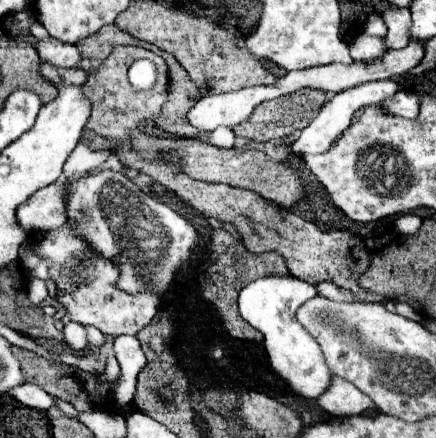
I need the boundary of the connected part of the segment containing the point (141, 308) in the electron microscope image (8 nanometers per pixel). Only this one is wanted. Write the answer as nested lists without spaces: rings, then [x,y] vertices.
[[[68,226],[42,232],[42,238],[34,240],[38,244],[38,252],[54,260],[54,268],[50,270],[50,274],[56,286],[66,290],[66,296],[56,300],[62,302],[74,322],[94,326],[108,336],[138,334],[160,309],[161,300],[154,294],[126,294],[114,288],[114,280],[118,278],[116,264],[112,264],[110,260],[98,260],[96,252],[90,252],[88,244],[82,238],[74,236]]]

